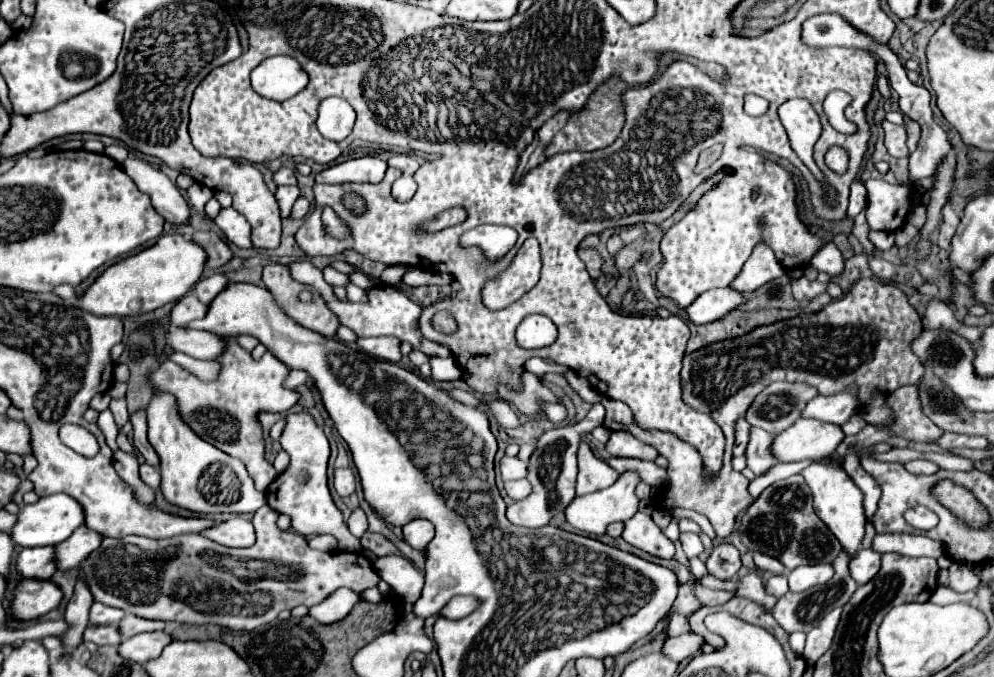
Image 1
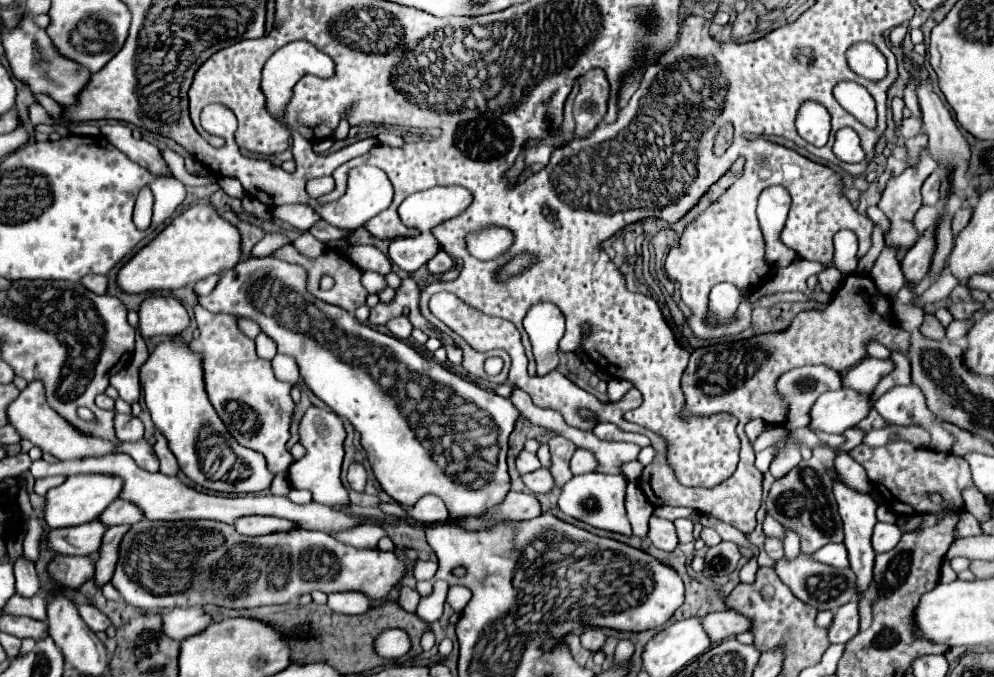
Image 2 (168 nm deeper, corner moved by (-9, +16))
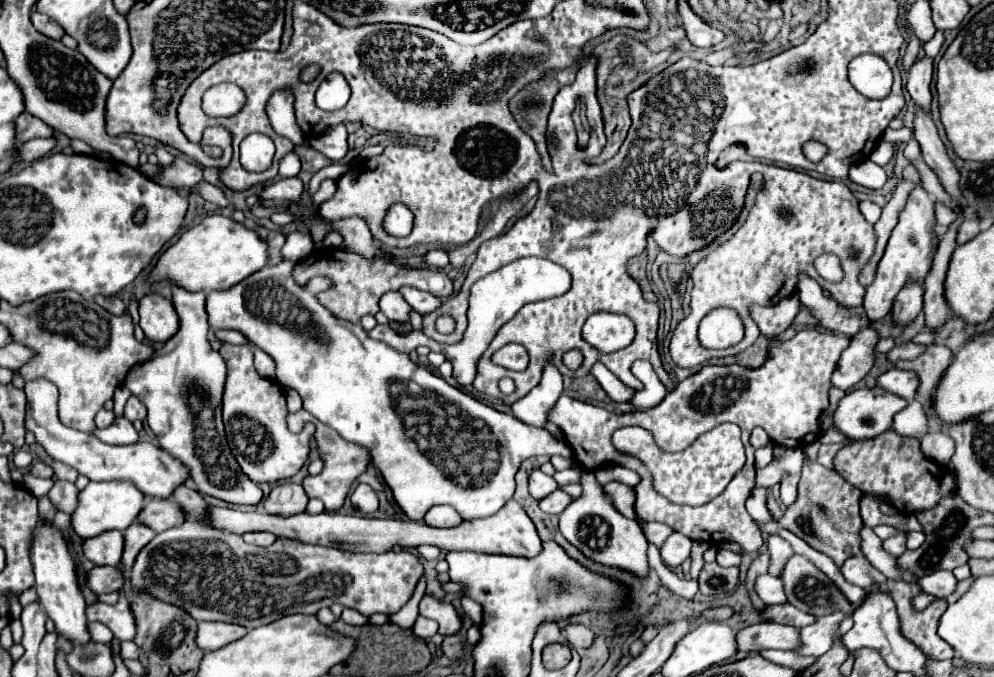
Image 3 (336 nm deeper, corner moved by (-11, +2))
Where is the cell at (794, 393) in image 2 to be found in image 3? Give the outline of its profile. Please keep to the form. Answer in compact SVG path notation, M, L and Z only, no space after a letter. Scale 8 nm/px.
M870 326L858 332L850 340L850 346L842 352L838 360L838 368L832 376L832 386L848 390L858 380L862 380L874 366L874 346L876 344L878 344L878 336Z

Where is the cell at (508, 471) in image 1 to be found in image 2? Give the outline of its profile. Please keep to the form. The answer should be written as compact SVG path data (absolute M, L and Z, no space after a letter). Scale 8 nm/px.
M522 450L522 452L518 454L518 458L516 458L516 468L518 468L518 472L520 472L520 474L534 472L534 470L538 470L538 468L540 468L540 460L538 460L538 456L536 456L536 454Z

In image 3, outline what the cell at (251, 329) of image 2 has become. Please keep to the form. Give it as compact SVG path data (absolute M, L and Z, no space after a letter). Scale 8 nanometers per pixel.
M218 330L216 332L216 338L220 340L220 342L230 342L230 344L246 344L248 340L240 334L240 332L236 332L236 330Z

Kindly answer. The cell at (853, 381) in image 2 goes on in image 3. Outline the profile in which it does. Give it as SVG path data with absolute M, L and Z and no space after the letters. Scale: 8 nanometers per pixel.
M892 368L878 378L878 386L906 400L914 400L918 394L918 376L912 370Z

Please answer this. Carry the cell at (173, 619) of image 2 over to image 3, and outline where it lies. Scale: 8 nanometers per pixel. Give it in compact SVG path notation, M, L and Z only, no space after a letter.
M200 622L196 644L204 650L218 650L242 636L246 636L246 628L228 622Z

